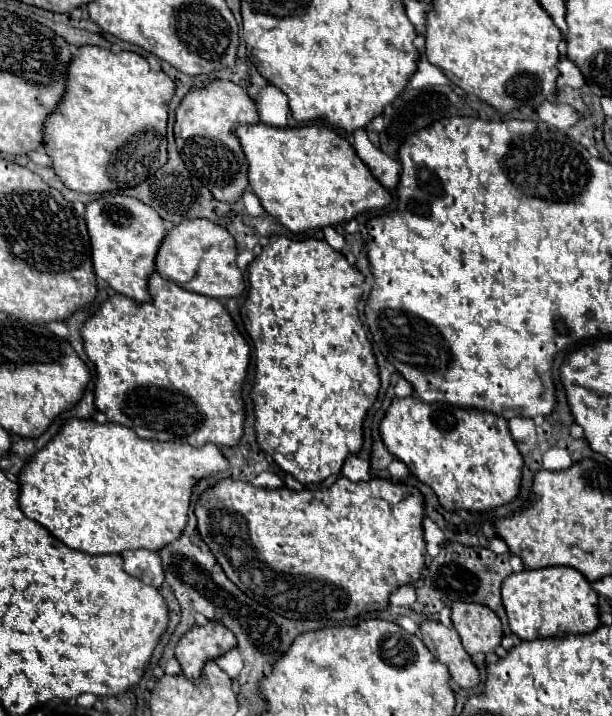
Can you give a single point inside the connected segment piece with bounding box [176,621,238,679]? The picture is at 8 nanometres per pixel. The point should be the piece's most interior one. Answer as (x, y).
(200, 644)

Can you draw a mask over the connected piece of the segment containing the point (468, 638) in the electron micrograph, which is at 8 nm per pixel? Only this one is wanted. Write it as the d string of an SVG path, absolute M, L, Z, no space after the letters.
M456 601L452 605L452 623L470 655L492 653L502 643L502 623L486 605Z

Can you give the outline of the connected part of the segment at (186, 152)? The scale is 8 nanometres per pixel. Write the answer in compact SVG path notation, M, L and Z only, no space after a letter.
M220 79L206 83L202 89L190 91L176 111L174 137L182 161L186 169L198 177L214 197L218 197L218 201L234 203L250 187L246 177L246 155L236 137L236 127L254 123L260 123L254 99L236 83Z

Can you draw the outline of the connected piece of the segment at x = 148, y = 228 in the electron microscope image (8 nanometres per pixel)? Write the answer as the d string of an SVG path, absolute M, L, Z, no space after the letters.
M104 195L92 203L86 205L86 225L92 241L92 263L94 263L94 273L96 277L104 279L114 291L120 295L126 295L138 303L152 301L148 293L148 279L156 271L156 255L160 249L162 239L166 237L166 225L150 205L128 197L128 195Z

